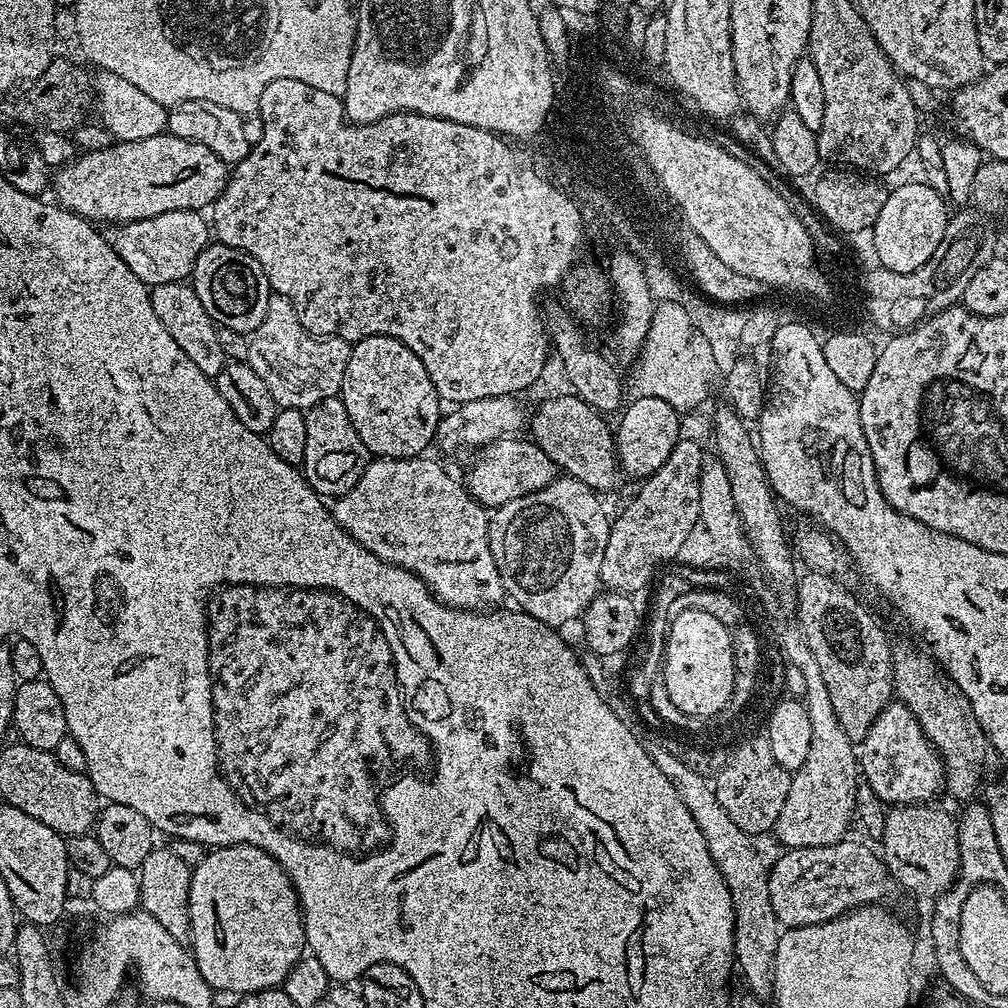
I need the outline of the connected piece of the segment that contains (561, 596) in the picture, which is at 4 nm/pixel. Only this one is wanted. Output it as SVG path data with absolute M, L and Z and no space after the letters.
M564 474L545 488L514 498L514 502L506 502L491 513L488 521L490 554L494 554L507 599L512 599L519 611L528 612L557 630L563 629L563 624L570 623L575 616L576 619L583 617L589 602L602 588L602 554L606 554L606 542L612 529L610 516L604 513L599 499L601 497L595 488Z

